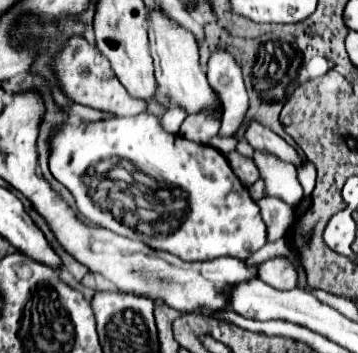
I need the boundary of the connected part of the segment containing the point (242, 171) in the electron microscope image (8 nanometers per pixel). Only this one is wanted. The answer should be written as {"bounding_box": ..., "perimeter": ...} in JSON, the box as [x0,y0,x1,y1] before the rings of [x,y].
{"bounding_box":[225,151,261,187],"perimeter":[[[231,151],[231,153],[225,155],[225,157],[227,157],[231,169],[235,171],[235,175],[243,181],[243,185],[251,187],[255,181],[261,179],[261,173],[259,173],[257,165],[253,163],[253,157],[245,157],[245,155],[237,153],[237,151]]]}

